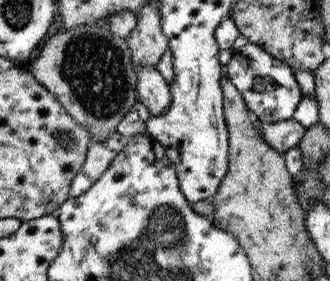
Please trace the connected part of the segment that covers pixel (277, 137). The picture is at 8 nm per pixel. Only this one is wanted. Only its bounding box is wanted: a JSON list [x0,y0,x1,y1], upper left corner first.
[254,117,307,154]

